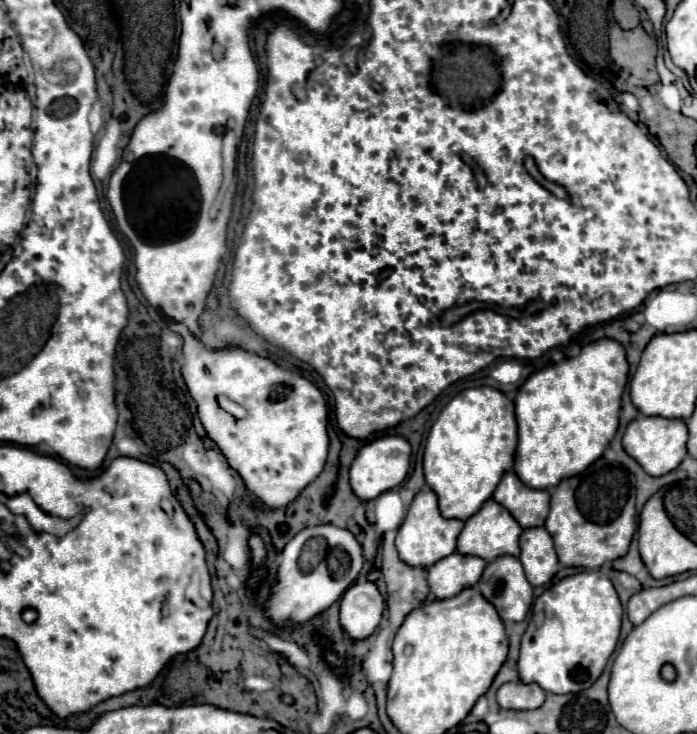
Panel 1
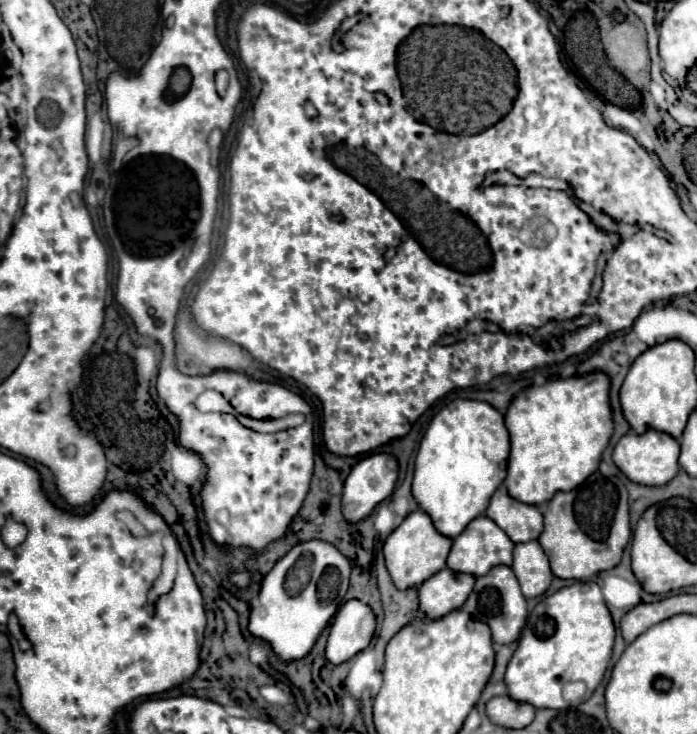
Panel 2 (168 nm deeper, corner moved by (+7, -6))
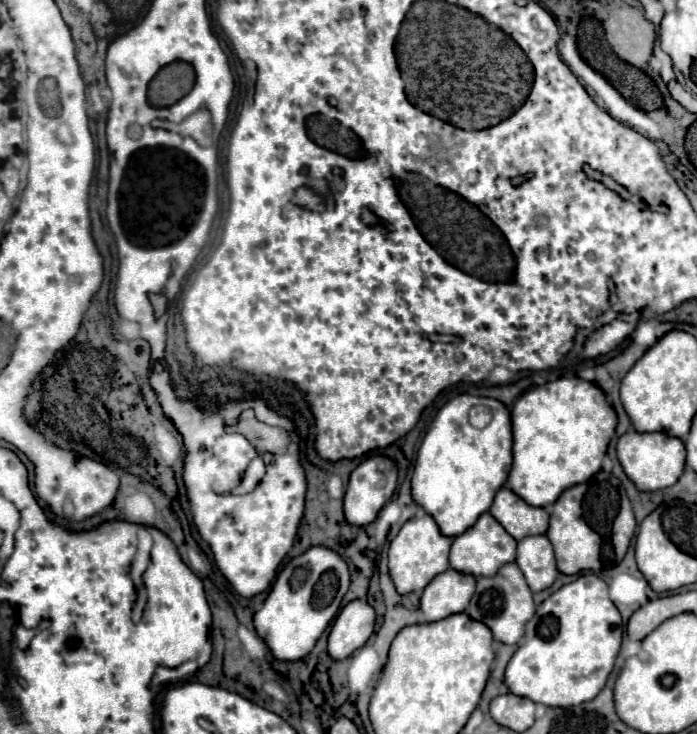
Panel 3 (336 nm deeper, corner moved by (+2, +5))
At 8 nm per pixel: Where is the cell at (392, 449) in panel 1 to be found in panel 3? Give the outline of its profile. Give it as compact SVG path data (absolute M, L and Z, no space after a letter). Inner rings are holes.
M374 454L374 456L368 456L366 460L362 460L352 470L350 482L346 488L346 496L344 496L346 520L356 526L370 524L376 518L376 514L380 512L380 508L392 498L396 484L398 484L398 466L394 460L390 460L388 456L382 456L382 454Z

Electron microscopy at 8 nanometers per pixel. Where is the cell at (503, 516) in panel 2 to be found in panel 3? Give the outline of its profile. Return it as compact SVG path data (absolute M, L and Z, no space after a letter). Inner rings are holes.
M500 488L492 506L490 514L506 528L506 532L522 540L524 536L544 534L548 528L548 512L538 506L530 506L510 488Z

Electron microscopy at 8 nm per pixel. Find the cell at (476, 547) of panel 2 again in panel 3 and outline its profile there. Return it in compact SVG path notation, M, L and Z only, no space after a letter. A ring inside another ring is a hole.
M484 512L472 528L456 536L450 548L450 566L458 572L472 576L494 576L502 564L514 562L516 558L516 540L504 532L504 526L488 512Z

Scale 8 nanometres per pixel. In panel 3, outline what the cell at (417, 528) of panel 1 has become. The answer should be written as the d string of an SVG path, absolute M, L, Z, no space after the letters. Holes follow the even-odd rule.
M424 514L420 518L410 518L398 532L398 536L390 542L388 550L388 566L390 576L394 580L394 586L400 594L408 592L422 592L426 584L440 572L449 567L449 551L452 538L444 536L438 530L438 524L430 514Z

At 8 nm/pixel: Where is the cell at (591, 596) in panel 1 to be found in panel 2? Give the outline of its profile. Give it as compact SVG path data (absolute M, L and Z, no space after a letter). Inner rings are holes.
M577 581L569 587L559 589L551 597L545 597L541 603L537 603L537 607L531 611L527 619L519 645L505 671L505 685L507 685L509 697L519 703L529 703L535 709L567 709L571 703L565 701L561 695L563 685L569 681L583 681L587 685L587 693L581 699L581 703L587 701L607 671L611 651L613 651L613 641L615 641L615 625L603 601L601 589L595 581L585 581L585 583Z

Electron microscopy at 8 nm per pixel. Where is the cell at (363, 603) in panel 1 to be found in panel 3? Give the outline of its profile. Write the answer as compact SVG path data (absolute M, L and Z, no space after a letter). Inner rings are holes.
M366 600L348 602L332 624L328 636L328 652L334 660L348 658L354 650L366 644L376 624L376 612Z

